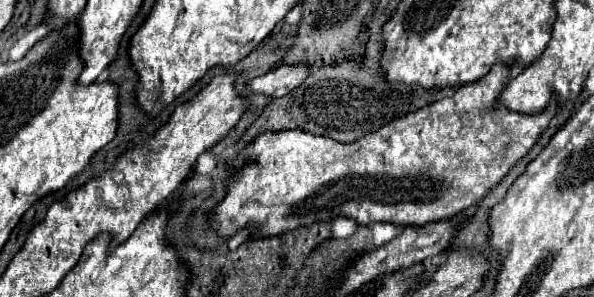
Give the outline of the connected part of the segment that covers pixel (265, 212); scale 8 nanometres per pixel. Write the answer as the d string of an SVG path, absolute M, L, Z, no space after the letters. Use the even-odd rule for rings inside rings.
M494 63L490 73L470 85L458 89L452 97L444 97L404 119L390 121L386 127L370 133L356 143L338 143L328 137L318 137L306 131L290 129L260 135L244 155L256 163L246 165L232 181L226 199L212 211L214 227L224 237L234 235L244 227L254 227L256 235L280 235L298 227L308 227L314 221L328 221L344 215L370 225L388 221L392 225L424 225L456 217L460 211L482 201L504 175L534 147L540 133L556 115L556 97L542 115L522 115L498 103L502 89L510 79L510 65Z

